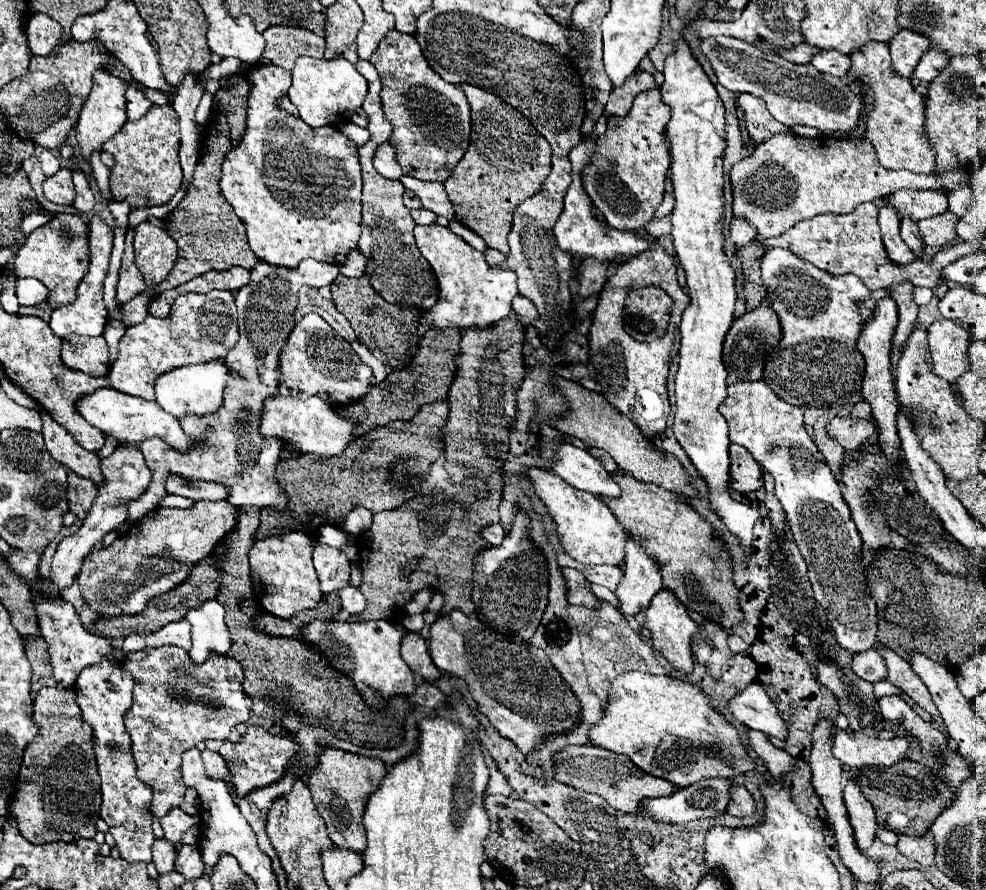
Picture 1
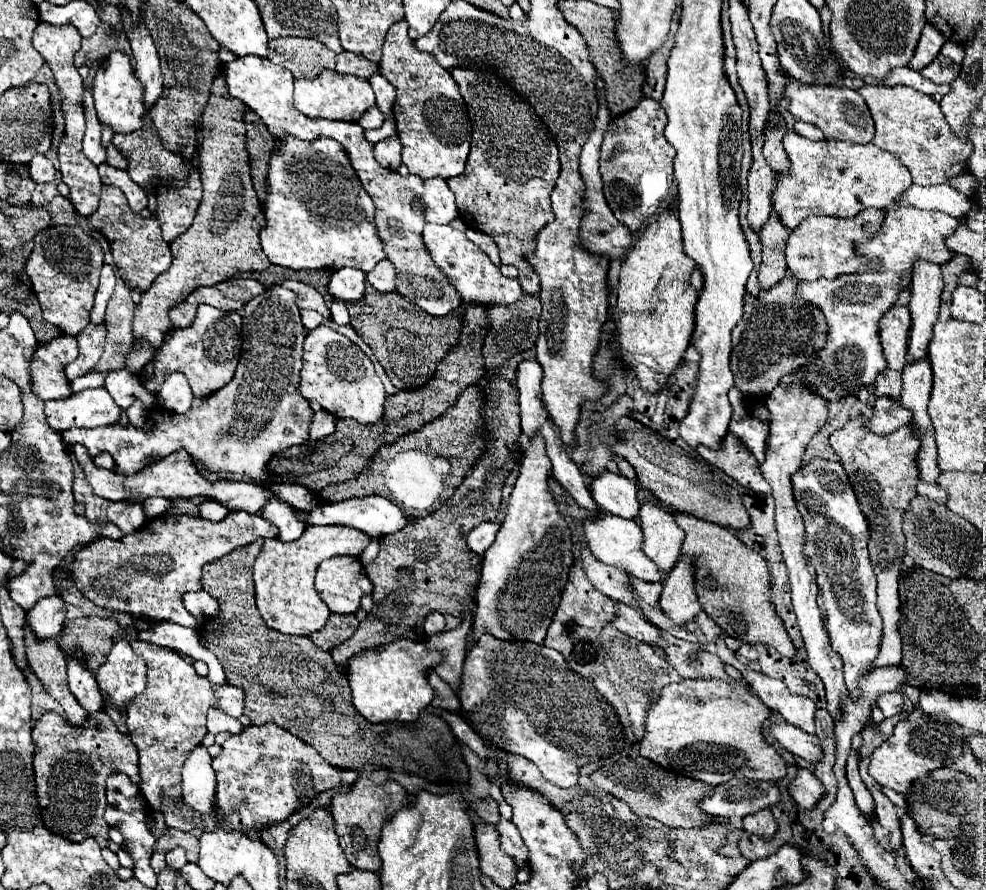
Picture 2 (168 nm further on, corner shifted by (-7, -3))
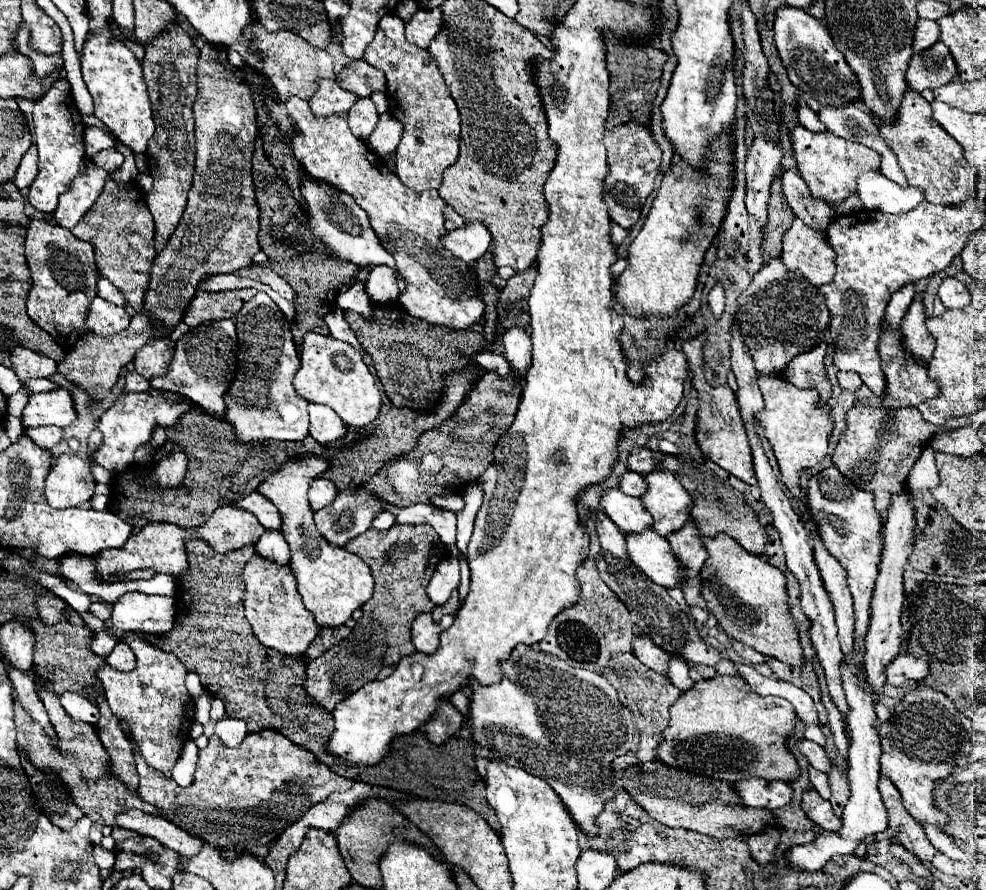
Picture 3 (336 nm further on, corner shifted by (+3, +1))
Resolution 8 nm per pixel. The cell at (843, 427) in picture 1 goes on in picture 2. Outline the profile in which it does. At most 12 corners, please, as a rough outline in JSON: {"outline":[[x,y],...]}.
{"outline":[[878,398],[866,428],[890,432],[910,424],[898,400]]}

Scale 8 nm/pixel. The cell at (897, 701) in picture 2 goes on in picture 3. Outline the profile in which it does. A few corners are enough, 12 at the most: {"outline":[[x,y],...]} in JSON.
{"outline":[[892,494],[866,634],[874,692],[902,644],[902,572],[914,548],[912,494]]}

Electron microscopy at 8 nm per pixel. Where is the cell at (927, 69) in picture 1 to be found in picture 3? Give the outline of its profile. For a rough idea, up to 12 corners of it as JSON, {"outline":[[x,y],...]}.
{"outline":[[944,42],[914,54],[906,84],[914,92],[934,90],[956,78]]}

